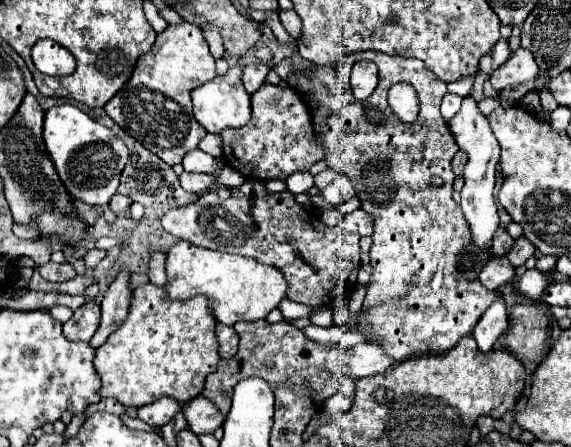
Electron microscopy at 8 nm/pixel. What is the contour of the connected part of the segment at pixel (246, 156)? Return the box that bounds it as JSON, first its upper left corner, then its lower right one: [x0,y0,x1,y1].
[222,84,324,180]

